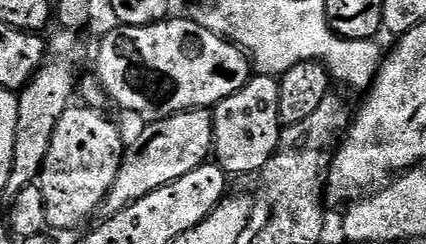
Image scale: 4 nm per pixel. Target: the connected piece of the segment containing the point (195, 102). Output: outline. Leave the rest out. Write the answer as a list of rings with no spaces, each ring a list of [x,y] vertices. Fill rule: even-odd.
[[[167,18],[150,25],[115,26],[98,44],[94,72],[107,97],[126,112],[139,116],[146,124],[155,124],[195,108],[213,109],[215,104],[236,94],[252,78],[252,60],[232,40],[208,30],[197,19]]]

